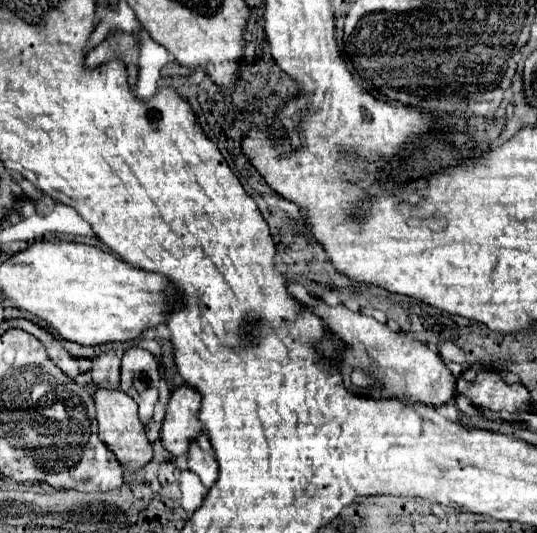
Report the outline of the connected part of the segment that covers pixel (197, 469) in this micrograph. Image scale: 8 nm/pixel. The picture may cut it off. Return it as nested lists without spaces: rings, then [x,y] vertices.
[[[204,432],[196,440],[190,442],[186,456],[188,456],[188,468],[200,476],[206,488],[210,488],[218,478],[218,462],[210,446],[210,440],[206,438]]]

